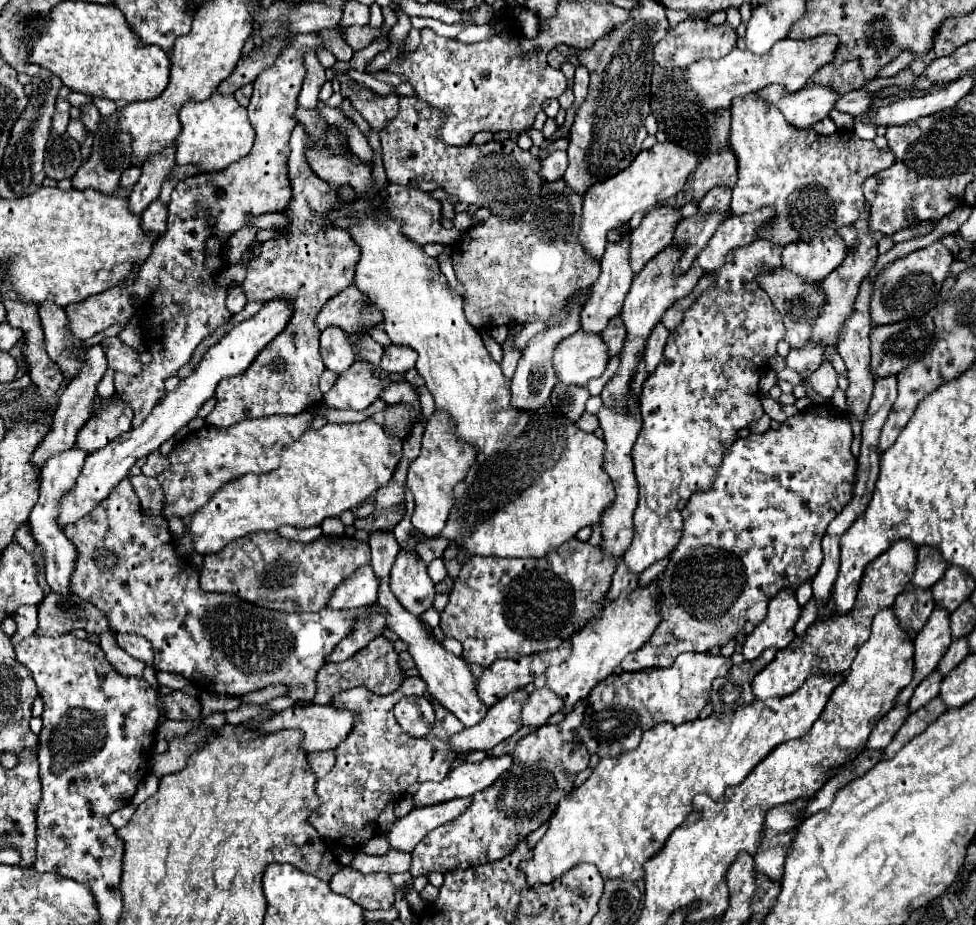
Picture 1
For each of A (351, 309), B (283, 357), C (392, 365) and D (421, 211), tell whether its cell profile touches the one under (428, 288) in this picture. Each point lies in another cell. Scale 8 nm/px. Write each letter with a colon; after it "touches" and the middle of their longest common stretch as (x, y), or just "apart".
A: touches (370, 302)
B: touches (359, 253)
C: touches (409, 347)
D: touches (402, 225)

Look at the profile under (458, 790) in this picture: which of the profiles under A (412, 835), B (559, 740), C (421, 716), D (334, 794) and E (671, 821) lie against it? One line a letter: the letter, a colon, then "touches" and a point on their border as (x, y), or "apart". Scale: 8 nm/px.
A: touches (444, 802)
B: touches (498, 777)
C: apart
D: touches (442, 779)
E: apart

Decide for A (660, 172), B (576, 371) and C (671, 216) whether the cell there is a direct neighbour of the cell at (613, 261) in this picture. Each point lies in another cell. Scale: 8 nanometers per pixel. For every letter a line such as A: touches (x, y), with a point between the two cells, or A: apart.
A: touches (604, 251)
B: touches (590, 331)
C: touches (629, 252)

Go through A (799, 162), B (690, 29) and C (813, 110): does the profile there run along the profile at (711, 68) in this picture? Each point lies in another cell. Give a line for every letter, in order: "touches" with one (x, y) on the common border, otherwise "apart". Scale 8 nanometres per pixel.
A: touches (742, 95)
B: touches (711, 59)
C: touches (783, 87)

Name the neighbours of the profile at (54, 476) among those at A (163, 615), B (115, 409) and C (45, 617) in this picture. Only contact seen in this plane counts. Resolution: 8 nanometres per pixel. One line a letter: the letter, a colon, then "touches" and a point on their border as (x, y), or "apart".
A: touches (77, 556)
B: touches (81, 449)
C: touches (59, 594)

